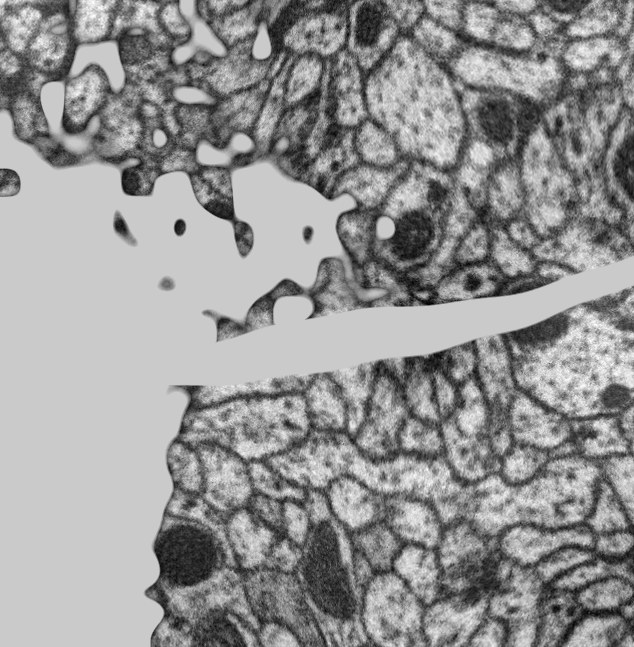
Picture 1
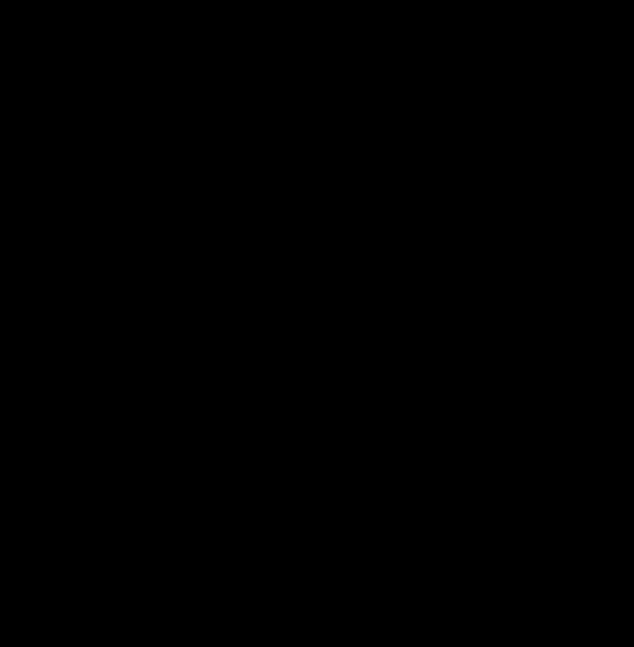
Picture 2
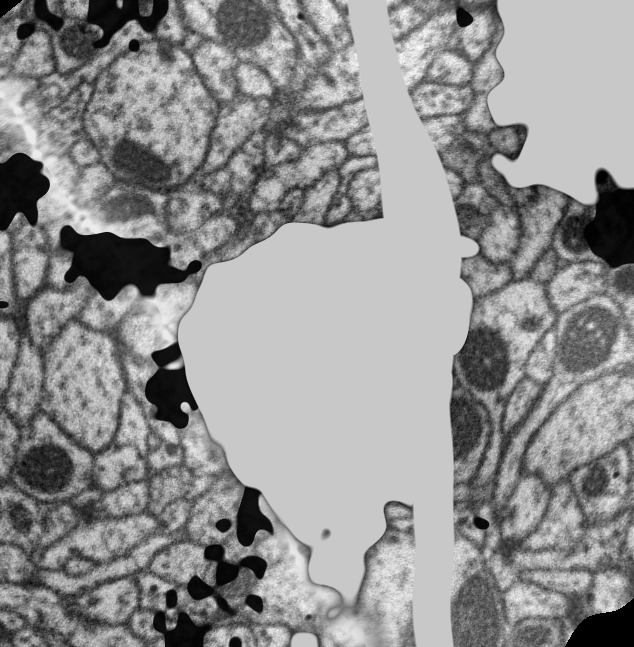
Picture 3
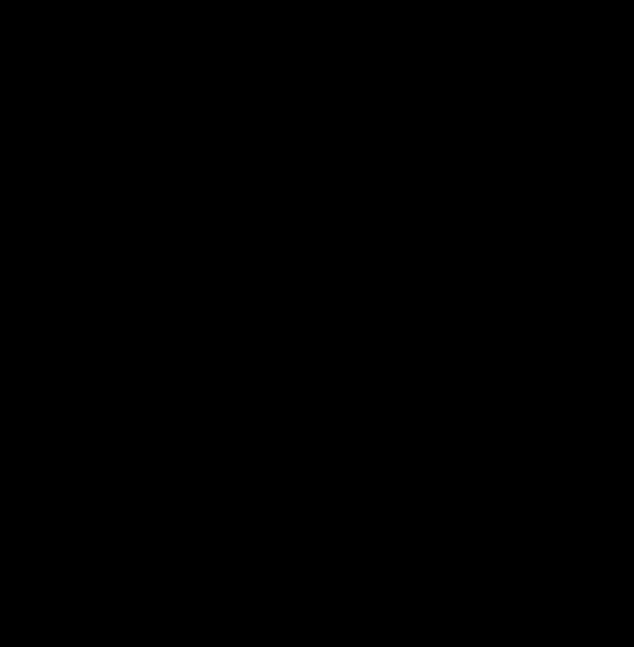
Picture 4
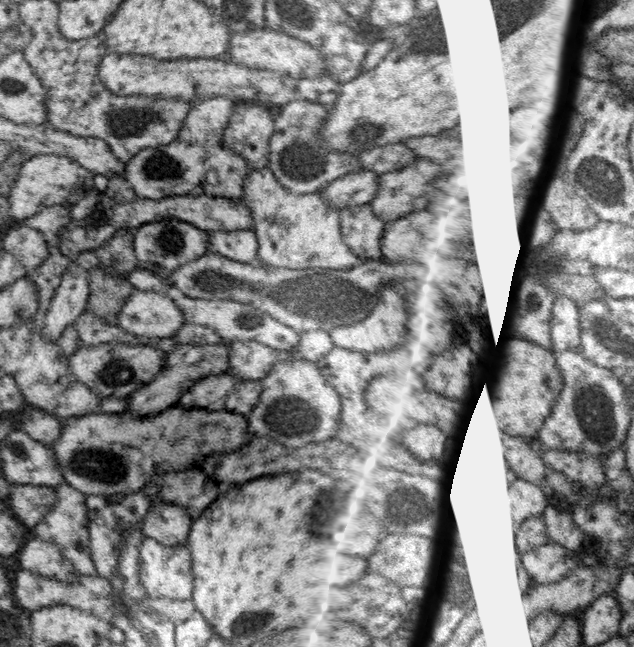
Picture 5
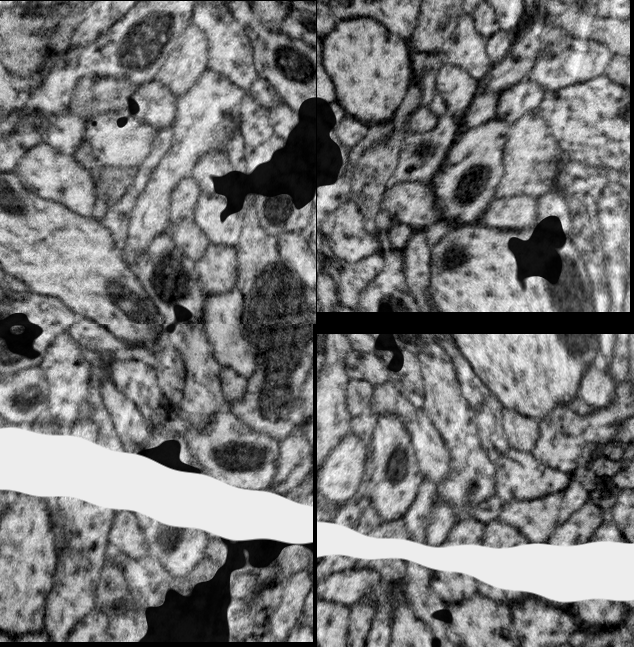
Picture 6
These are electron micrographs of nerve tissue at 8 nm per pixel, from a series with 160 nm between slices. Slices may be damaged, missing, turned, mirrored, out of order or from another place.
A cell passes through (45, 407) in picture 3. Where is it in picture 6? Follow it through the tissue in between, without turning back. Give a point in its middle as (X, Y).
(371, 68)

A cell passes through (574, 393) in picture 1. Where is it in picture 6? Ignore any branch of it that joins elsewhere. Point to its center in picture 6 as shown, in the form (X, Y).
(506, 304)

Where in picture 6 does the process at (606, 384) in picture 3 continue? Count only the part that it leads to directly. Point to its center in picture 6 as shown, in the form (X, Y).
(20, 569)

